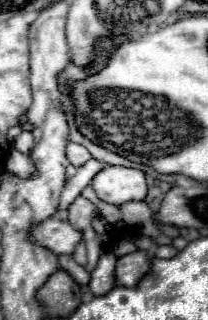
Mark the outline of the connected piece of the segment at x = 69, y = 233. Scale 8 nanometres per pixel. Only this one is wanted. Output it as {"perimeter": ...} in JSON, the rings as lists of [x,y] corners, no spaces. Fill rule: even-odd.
{"perimeter":[[[51,217],[51,219],[45,219],[43,223],[31,225],[29,239],[33,243],[39,243],[41,247],[49,247],[57,255],[61,255],[61,253],[71,255],[73,249],[77,247],[77,243],[81,241],[81,233],[75,227],[71,227],[69,223],[65,223],[57,217]]]}

